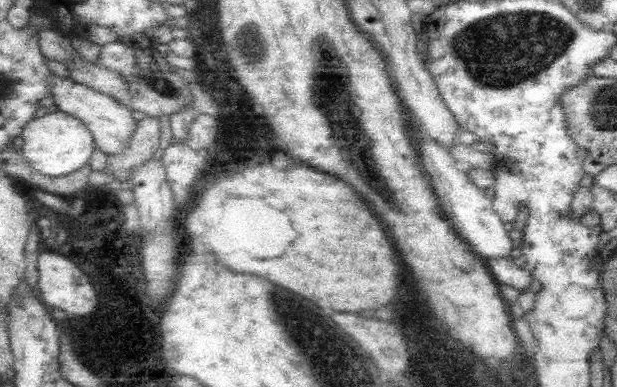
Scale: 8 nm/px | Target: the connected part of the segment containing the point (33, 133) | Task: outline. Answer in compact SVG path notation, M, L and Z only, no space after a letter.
M51 112L31 119L22 130L22 147L24 160L29 168L45 176L65 176L87 168L87 162L96 146L92 134L77 118L64 112Z

